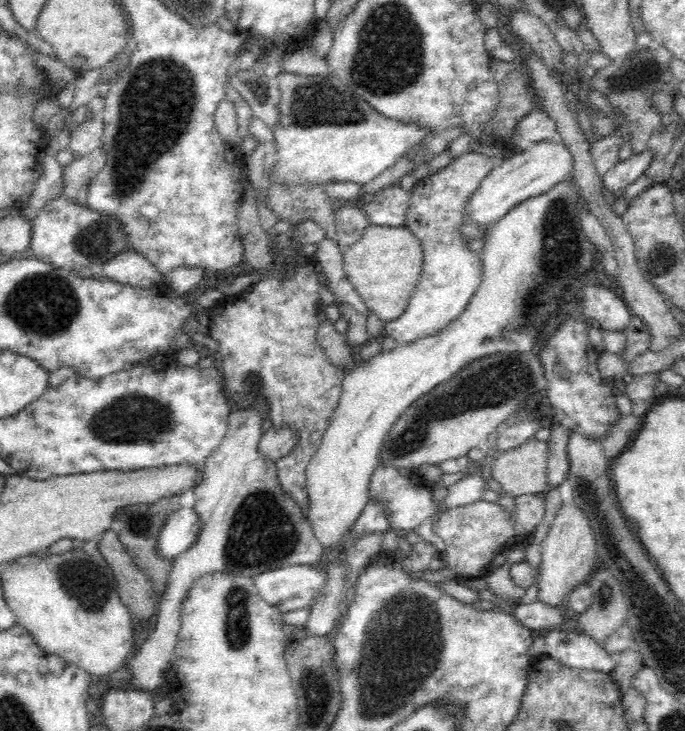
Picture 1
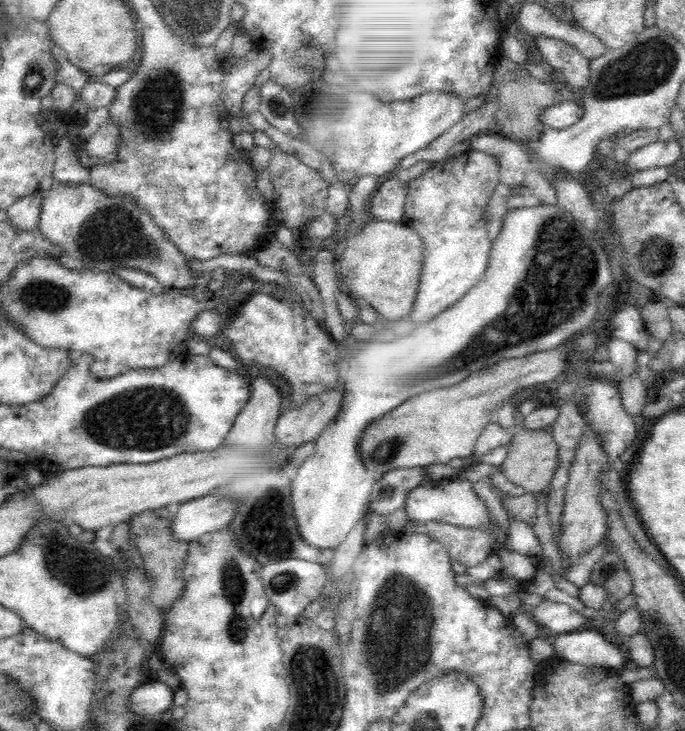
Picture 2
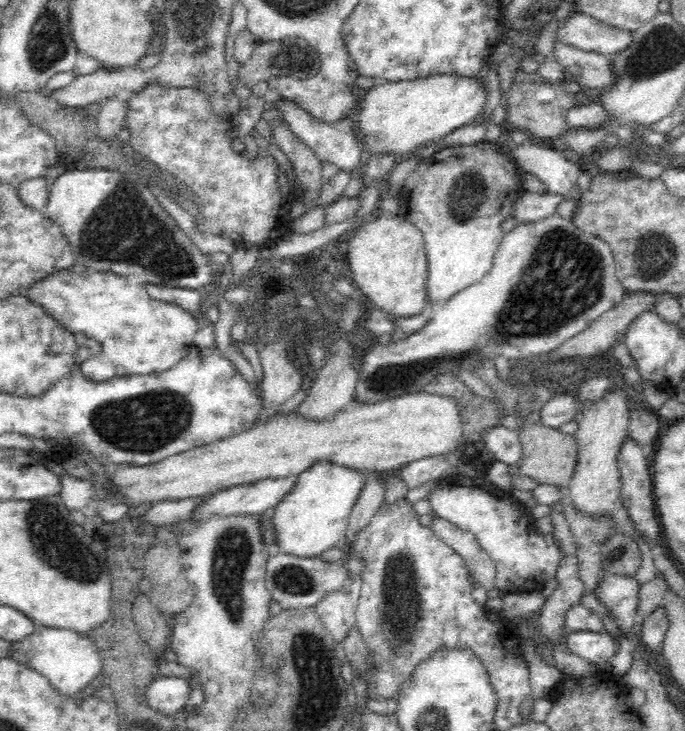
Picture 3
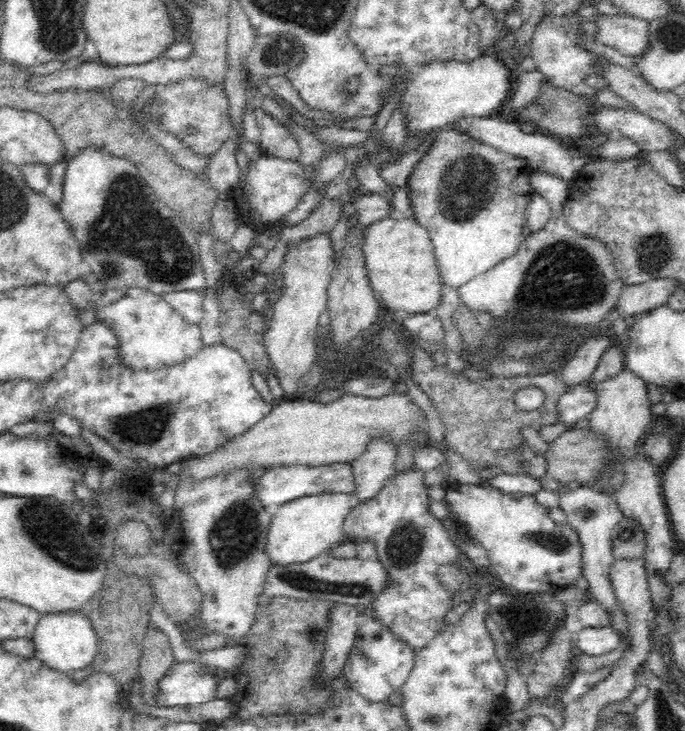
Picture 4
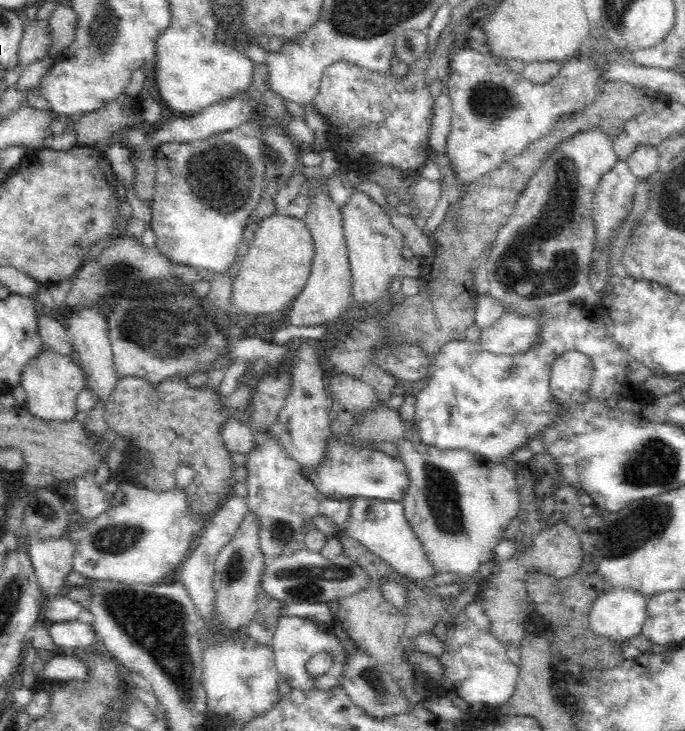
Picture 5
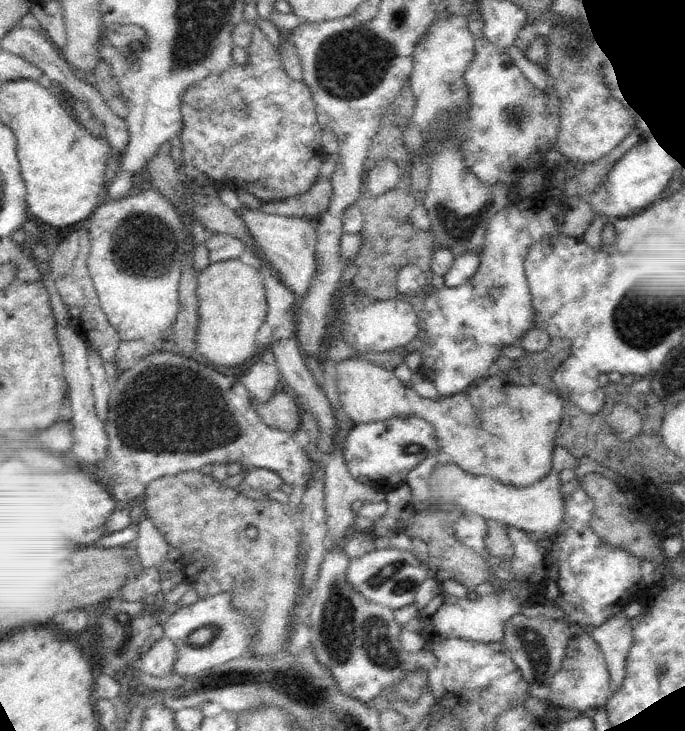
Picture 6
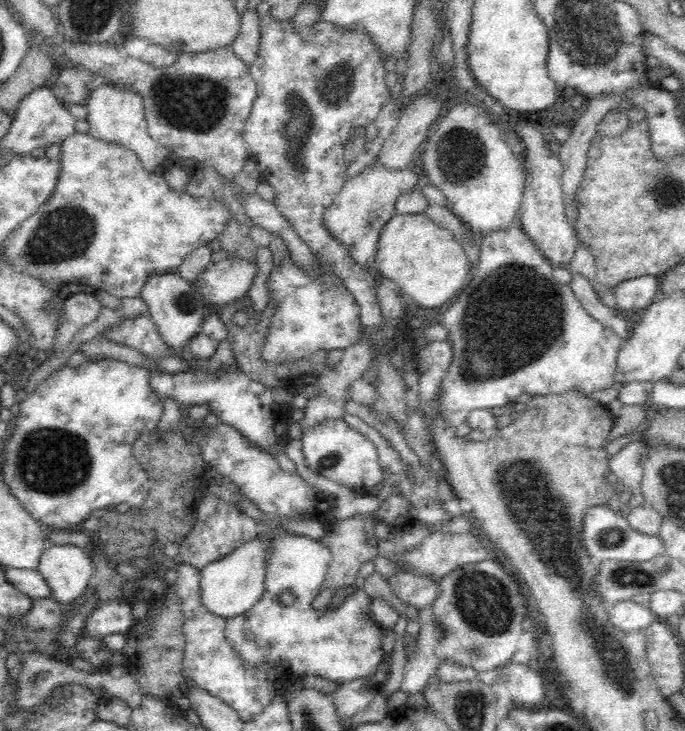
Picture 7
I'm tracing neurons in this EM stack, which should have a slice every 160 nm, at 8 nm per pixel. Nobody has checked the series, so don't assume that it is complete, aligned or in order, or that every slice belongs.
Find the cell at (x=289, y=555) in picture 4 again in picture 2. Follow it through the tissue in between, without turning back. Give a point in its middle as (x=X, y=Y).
(x=544, y=283)

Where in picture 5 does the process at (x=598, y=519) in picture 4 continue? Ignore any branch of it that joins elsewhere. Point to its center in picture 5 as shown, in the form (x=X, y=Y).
(x=89, y=501)

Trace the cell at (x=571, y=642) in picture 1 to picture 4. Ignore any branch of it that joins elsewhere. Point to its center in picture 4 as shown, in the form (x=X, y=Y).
(x=600, y=641)

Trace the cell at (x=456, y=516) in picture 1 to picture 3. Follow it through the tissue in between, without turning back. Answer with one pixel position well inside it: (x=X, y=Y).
(x=480, y=563)

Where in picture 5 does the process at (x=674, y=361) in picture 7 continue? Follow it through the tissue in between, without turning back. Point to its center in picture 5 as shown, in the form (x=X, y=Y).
(x=50, y=380)

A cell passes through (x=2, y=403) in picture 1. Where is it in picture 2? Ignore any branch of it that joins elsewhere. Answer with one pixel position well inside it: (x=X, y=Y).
(x=4, y=362)

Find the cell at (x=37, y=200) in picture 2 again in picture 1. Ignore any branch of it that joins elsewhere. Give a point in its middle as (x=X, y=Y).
(x=13, y=235)

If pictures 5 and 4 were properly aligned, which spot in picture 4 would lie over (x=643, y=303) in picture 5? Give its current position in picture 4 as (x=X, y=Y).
(x=41, y=303)

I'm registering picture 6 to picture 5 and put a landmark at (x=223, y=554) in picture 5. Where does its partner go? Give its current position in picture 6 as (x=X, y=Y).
(x=326, y=588)

